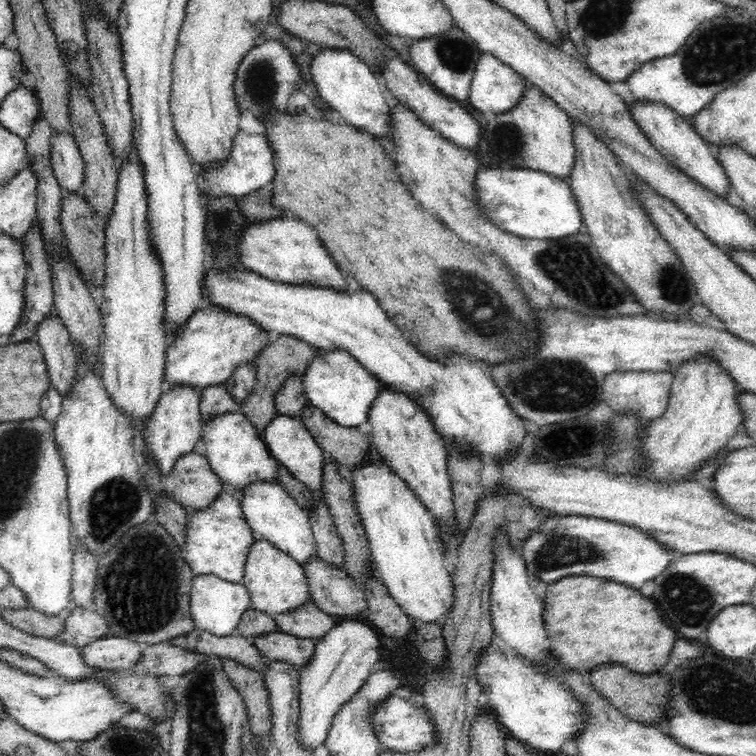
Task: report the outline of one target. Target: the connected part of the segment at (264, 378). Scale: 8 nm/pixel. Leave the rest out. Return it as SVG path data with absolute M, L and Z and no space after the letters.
M280 336L276 341L268 343L260 352L260 356L255 360L257 367L256 387L248 394L248 398L240 404L239 408L245 414L245 417L256 427L260 435L270 424L275 416L275 392L278 392L280 386L292 376L293 373L299 373L303 376L308 368L309 361L316 356L319 350L311 344L295 336Z

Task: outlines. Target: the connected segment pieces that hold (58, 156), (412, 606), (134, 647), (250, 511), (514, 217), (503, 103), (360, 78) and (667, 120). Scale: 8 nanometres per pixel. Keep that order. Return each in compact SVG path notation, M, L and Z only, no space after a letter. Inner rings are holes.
M53 133L51 160L61 190L84 194L85 166L73 134Z
M374 458L372 462L358 464L354 470L353 499L356 501L369 549L372 555L375 576L384 582L390 597L404 610L414 623L440 621L444 625L449 610L453 608L454 591L452 573L444 566L446 546L439 538L439 528L435 525L432 513L420 502L412 489L384 462Z
M108 637L81 648L81 657L89 667L106 671L124 671L141 660L146 646L126 638Z
M254 480L245 486L242 494L242 512L255 537L265 538L302 565L308 562L310 556L314 556L315 538L309 512L296 504L297 500L284 490L282 484L278 481Z
M480 168L477 173L476 186L473 190L478 190L477 208L482 208L484 216L488 216L488 222L494 223L502 232L508 232L521 239L554 239L558 236L570 236L576 234L583 228L583 220L577 205L577 200L573 196L571 185L564 180L548 175L546 172L539 172L528 168L510 168L510 170L500 170L500 168Z
M482 53L476 63L469 89L469 107L490 114L508 113L521 97L528 83L511 66L493 54Z
M324 48L314 54L311 63L310 70L320 96L330 104L330 108L342 114L344 124L352 124L360 128L360 132L374 134L379 139L389 140L393 136L389 125L391 92L387 89L386 81L368 64L355 53L350 54L346 48Z
M652 102L630 103L632 119L640 126L640 131L648 137L656 150L664 156L664 159L672 162L684 175L701 184L714 194L724 197L728 192L728 174L724 166L716 159L717 148L710 146L702 136L699 136L692 125L684 120L684 116L678 115L664 104Z

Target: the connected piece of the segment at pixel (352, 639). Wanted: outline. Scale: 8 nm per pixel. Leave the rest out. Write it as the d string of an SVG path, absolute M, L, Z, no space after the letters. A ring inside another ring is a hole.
M360 617L340 618L340 622L334 624L316 642L312 661L308 661L308 664L304 664L299 669L300 713L296 729L296 742L300 743L302 750L313 750L313 748L324 744L336 712L343 703L348 702L359 691L364 681L370 676L371 668L383 656L384 636L381 636L370 622L364 621L364 618L363 620L354 620L354 618Z

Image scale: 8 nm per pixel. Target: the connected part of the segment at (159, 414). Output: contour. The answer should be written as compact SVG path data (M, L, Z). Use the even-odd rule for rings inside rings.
M179 386L165 389L152 410L152 416L144 420L144 462L148 466L160 471L160 475L169 478L172 467L176 464L178 456L192 451L194 444L200 440L201 425L204 418L200 408L201 390L192 386Z

